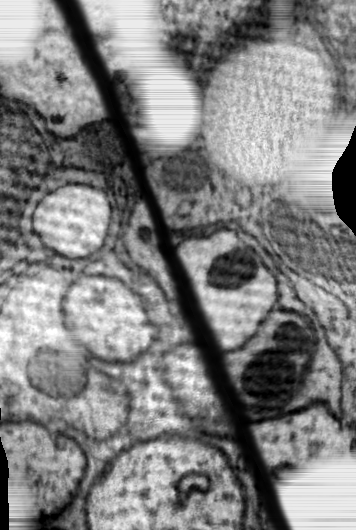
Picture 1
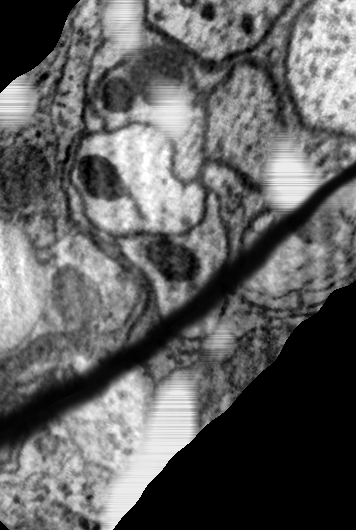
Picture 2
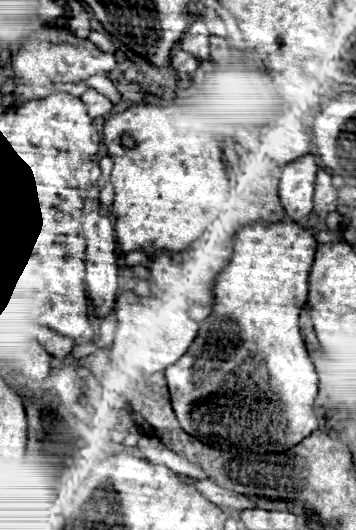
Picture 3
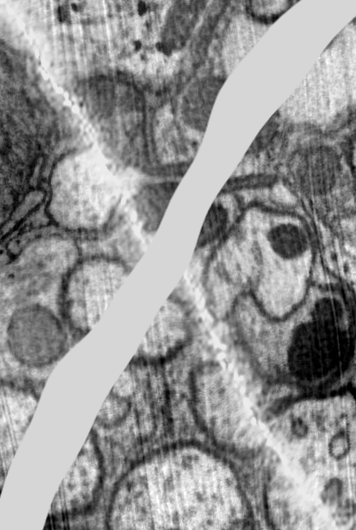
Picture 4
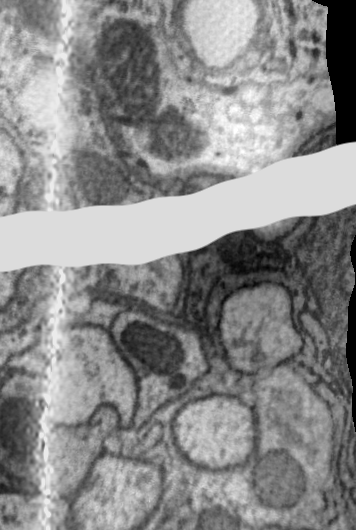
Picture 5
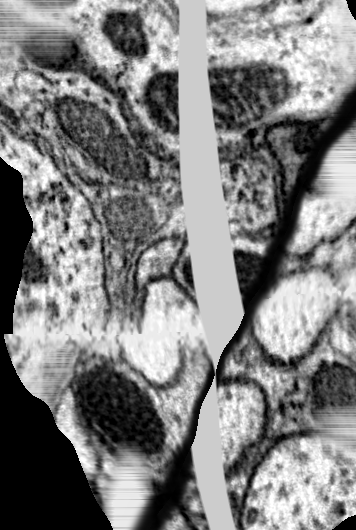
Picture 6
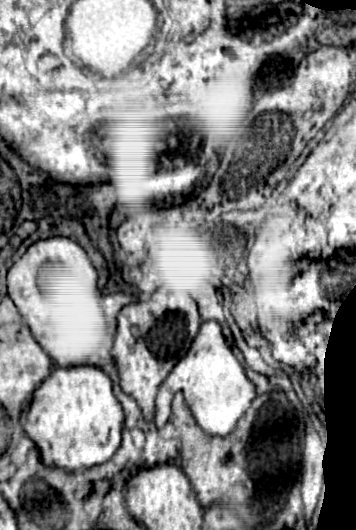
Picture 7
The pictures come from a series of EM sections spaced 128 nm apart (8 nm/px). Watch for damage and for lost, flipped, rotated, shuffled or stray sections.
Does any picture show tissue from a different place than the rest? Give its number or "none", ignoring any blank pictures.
3

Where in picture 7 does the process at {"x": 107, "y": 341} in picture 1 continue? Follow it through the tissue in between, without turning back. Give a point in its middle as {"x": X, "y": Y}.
{"x": 76, "y": 421}

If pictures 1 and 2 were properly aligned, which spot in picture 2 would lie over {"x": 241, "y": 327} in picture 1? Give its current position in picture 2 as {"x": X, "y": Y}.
{"x": 132, "y": 143}

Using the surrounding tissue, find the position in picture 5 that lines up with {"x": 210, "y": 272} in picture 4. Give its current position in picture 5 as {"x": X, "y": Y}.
{"x": 144, "y": 380}

